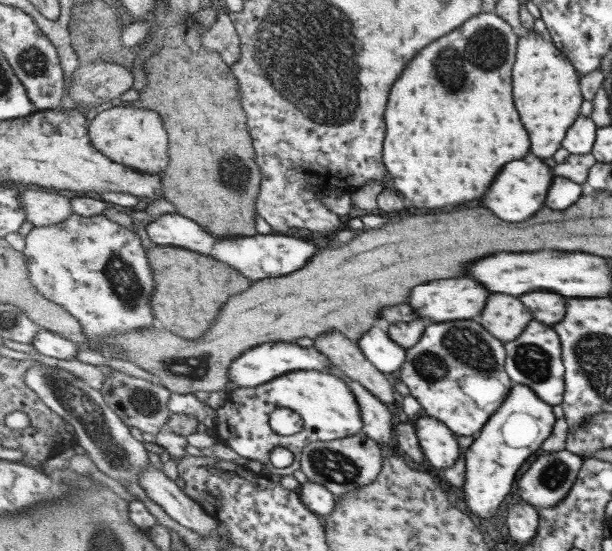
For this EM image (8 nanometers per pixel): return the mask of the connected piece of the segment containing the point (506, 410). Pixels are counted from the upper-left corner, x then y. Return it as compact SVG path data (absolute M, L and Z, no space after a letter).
M514 383L503 406L494 413L467 449L466 484L459 493L465 511L486 520L494 518L506 496L512 492L524 462L532 458L532 454L552 436L556 420L558 418L552 405L542 400L533 388Z

